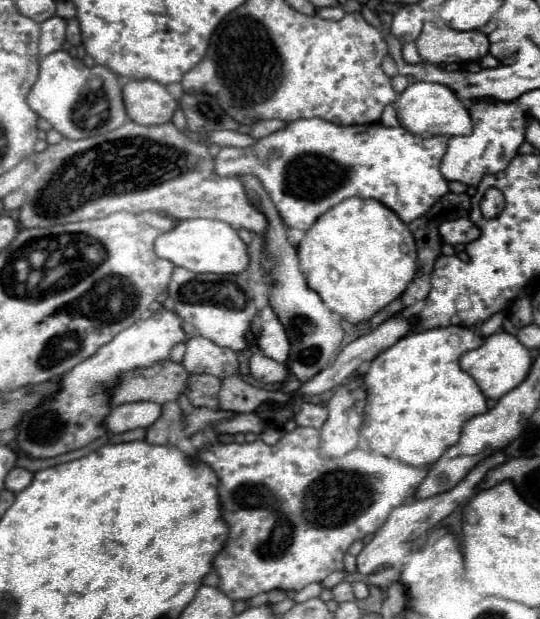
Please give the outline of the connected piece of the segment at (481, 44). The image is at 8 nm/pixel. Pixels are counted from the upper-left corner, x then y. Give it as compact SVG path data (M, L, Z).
M425 22L423 32L415 40L415 46L425 62L437 66L453 62L475 62L489 52L489 40L483 32L435 28L431 22Z

